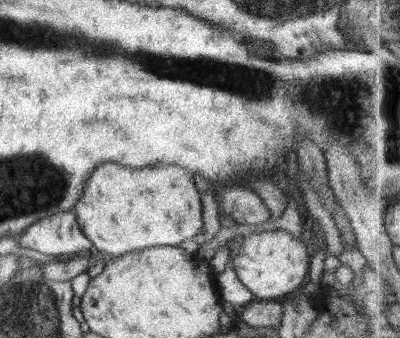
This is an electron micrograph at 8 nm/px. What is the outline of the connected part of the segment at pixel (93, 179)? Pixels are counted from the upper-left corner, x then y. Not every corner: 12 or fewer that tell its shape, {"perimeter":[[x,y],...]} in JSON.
{"perimeter":[[100,163],[73,207],[113,257],[204,232],[177,165]]}

